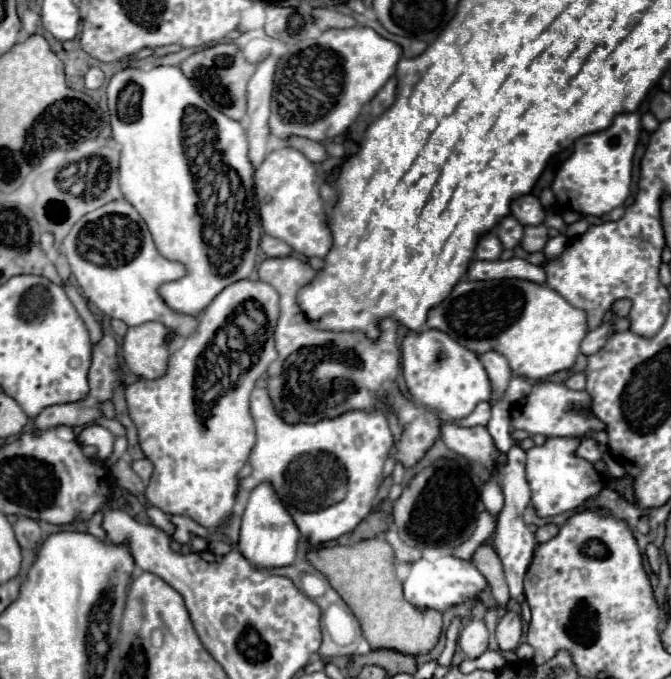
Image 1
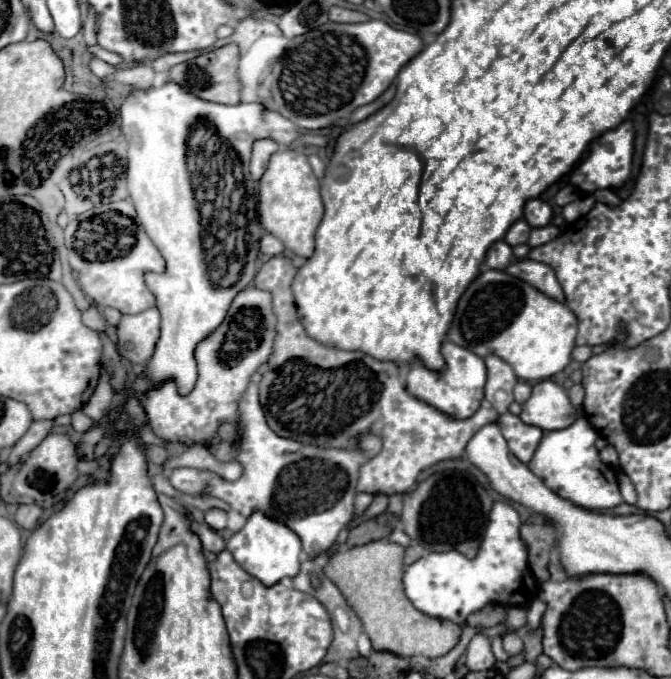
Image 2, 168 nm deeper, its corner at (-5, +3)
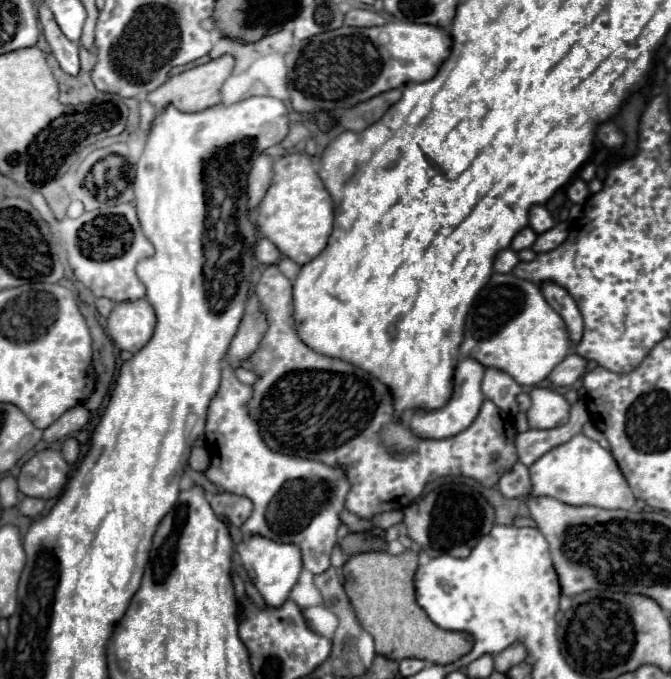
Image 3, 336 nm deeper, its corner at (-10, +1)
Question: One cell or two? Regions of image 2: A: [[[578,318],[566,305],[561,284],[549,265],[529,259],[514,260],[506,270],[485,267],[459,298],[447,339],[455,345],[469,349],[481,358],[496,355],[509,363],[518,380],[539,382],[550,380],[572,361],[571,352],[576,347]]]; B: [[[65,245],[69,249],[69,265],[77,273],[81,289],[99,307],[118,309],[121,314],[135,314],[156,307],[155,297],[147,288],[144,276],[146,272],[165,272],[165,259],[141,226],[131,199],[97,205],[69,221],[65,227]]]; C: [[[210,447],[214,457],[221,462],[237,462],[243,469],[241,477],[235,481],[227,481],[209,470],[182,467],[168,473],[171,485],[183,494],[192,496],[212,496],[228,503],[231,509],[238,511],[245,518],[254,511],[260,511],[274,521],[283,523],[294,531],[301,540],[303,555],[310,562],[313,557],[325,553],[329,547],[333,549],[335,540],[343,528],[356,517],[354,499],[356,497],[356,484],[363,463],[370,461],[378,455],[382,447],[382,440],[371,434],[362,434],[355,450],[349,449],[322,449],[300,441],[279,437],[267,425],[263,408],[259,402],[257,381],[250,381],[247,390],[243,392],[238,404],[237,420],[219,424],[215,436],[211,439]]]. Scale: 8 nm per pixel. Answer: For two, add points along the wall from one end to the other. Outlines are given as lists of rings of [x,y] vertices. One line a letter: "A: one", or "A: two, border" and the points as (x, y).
A: two, border (505, 271), (540, 289), (548, 296), (555, 297), (565, 303)
B: one
C: one

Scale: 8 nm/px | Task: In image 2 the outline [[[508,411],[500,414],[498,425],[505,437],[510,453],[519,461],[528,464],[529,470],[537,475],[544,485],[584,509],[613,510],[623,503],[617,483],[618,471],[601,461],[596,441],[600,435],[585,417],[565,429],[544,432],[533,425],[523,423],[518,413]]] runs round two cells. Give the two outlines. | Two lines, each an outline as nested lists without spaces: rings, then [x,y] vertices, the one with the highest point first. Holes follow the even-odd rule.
[[[508,411],[500,414],[498,425],[508,443],[510,453],[519,461],[528,464],[539,446],[544,431],[523,423],[517,412],[514,412],[514,415],[512,413],[513,411]]]
[[[585,417],[577,418],[565,429],[544,432],[535,454],[528,461],[529,470],[553,493],[579,507],[613,510],[623,503],[617,483],[618,471],[601,461],[600,451],[596,447],[598,437],[597,430]]]

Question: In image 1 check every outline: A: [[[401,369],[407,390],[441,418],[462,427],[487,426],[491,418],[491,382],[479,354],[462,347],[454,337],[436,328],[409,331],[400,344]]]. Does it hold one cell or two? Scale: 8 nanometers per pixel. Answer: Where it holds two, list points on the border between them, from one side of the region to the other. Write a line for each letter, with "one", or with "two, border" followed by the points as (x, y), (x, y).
A: two, border (488, 402), (480, 401), (467, 415), (454, 420)

